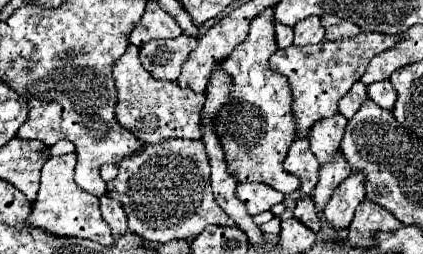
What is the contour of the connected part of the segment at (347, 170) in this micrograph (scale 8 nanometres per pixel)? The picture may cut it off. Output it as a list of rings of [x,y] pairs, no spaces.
[[[337,150],[331,158],[331,162],[321,164],[319,168],[319,182],[313,190],[313,200],[317,204],[317,210],[323,210],[327,204],[327,198],[333,194],[335,186],[339,186],[339,182],[343,182],[343,178],[347,178],[347,174],[351,174],[351,166],[347,164],[345,156],[341,150]]]

